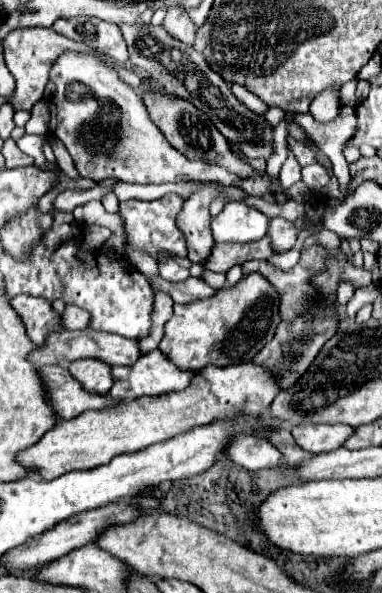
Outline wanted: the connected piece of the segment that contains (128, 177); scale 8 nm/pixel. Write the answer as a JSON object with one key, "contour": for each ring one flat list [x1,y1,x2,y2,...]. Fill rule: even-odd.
{"contour":[[64,52,52,66,50,70,50,80,56,84,56,92,50,100,50,110,52,110,52,120,50,120,50,134,56,136,58,140,64,142,66,150,70,152,74,166,82,178,92,178,94,182,100,182,104,178,118,178,124,182,136,182,136,184,164,184,164,182,188,182,188,180,198,180,198,182,216,182,220,186,234,186,244,190,248,196,266,196,270,194,270,180,277,177,282,162,288,156,288,126,294,122,294,112,284,114,284,122,280,122,273,131,274,154,269,158,267,164,267,176,252,176,252,178,238,178,238,174,218,166,218,164,206,164,202,160,186,160,176,148,170,146,170,142,162,136,160,128,150,120,148,110,142,102,142,98,118,78,118,72,112,66,102,64,96,56,90,54,76,54,76,52],[86,124,94,124,94,148,84,146,80,142,80,130]]}

